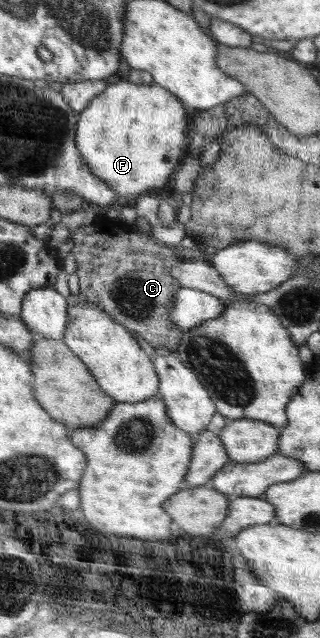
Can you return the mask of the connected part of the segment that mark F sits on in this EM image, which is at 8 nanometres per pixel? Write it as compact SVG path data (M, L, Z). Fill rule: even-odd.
M122 80L111 84L104 92L95 96L90 106L79 114L77 146L90 171L100 180L107 182L117 195L140 197L148 194L150 188L165 186L170 174L174 174L174 170L181 165L180 158L188 124L190 120L186 116L182 100L170 89L154 82L132 84Z

